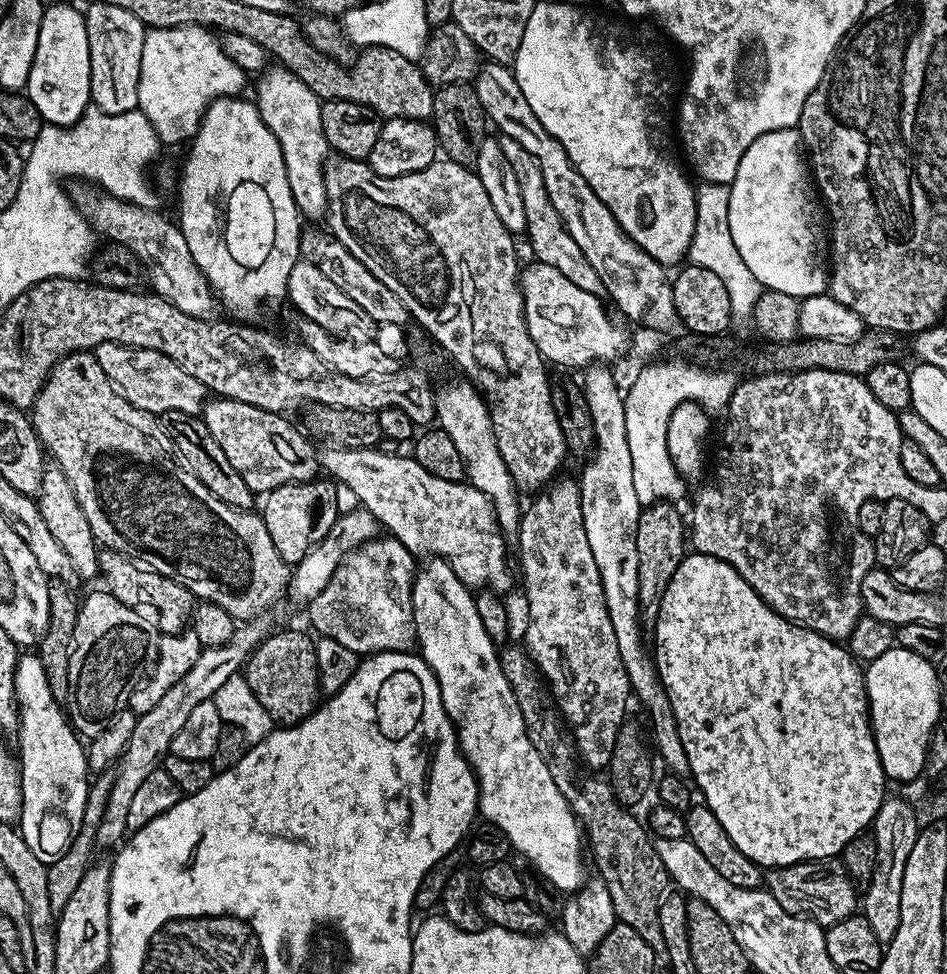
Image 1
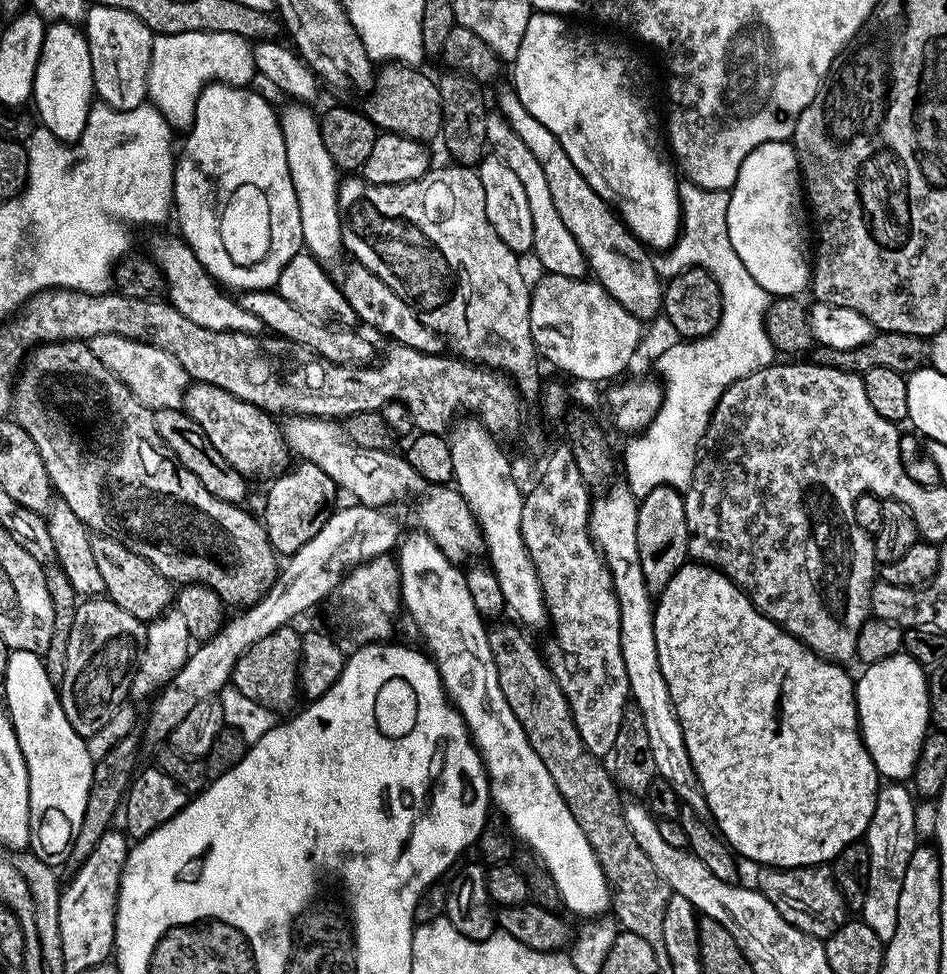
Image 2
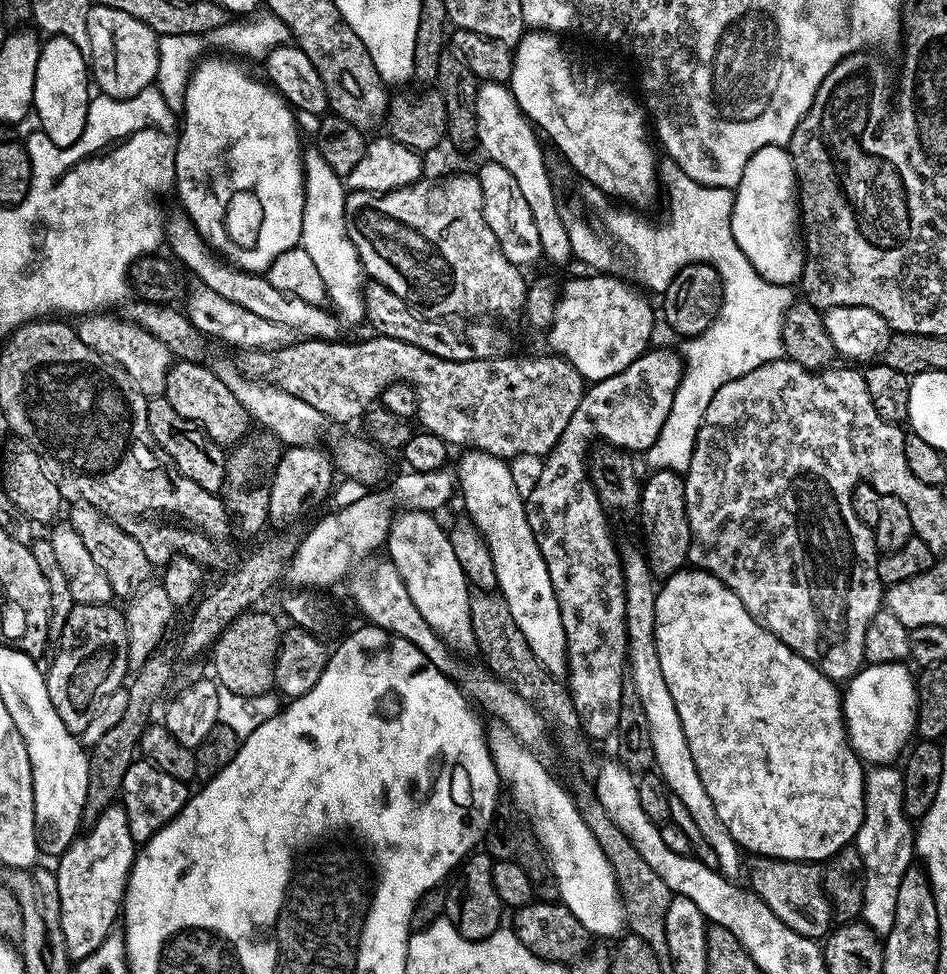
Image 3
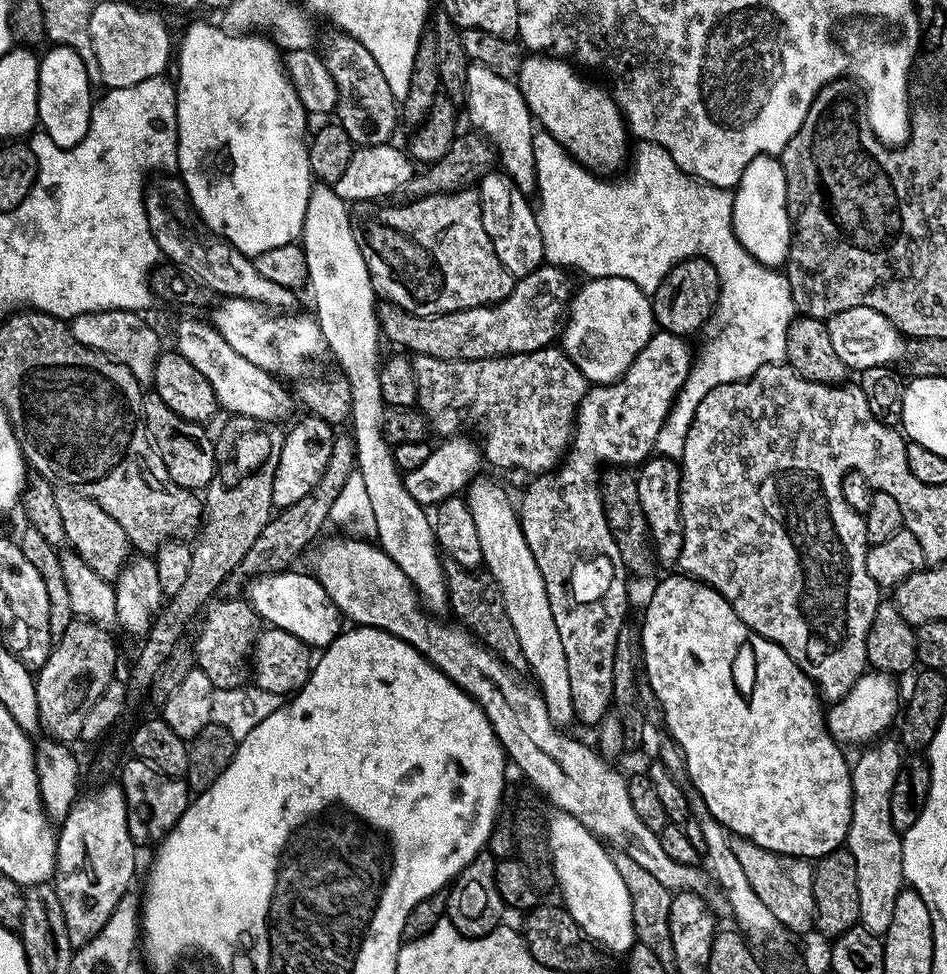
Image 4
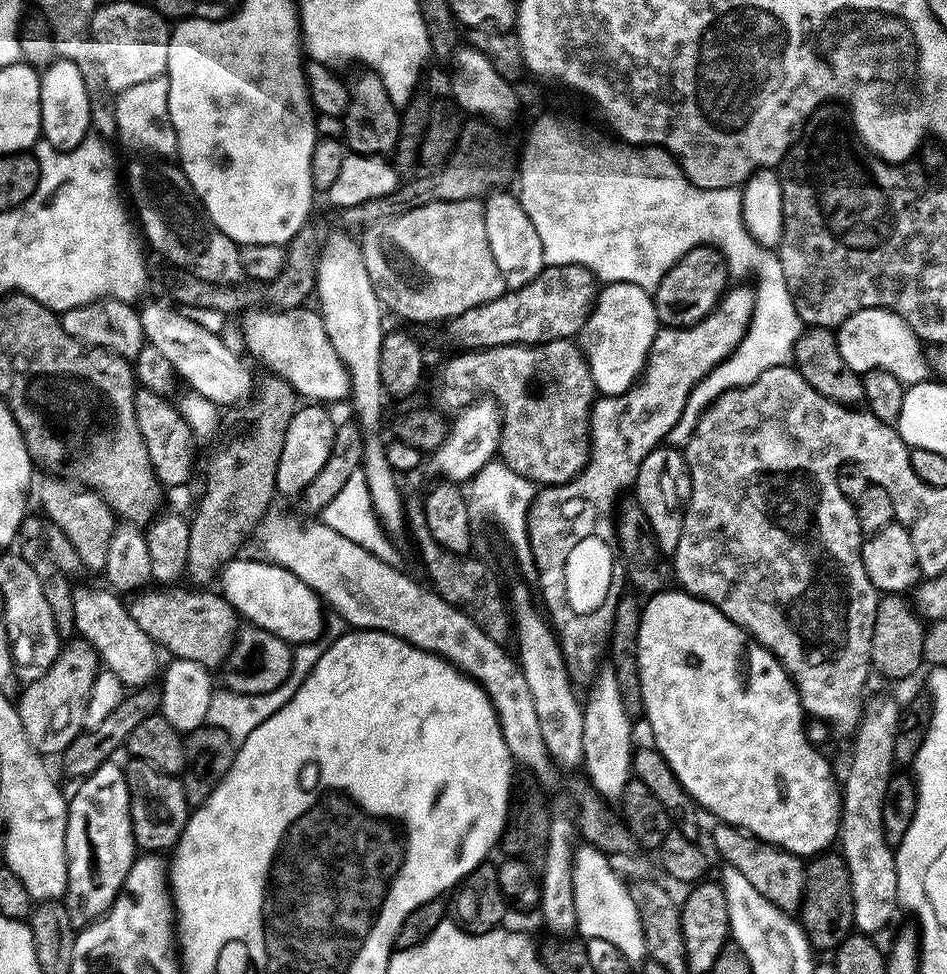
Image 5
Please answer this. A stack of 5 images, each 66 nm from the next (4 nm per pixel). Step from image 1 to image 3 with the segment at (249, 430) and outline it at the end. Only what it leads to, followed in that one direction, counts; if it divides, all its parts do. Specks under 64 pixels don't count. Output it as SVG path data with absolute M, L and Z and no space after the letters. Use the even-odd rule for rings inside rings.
M180 358L173 363L167 374L164 399L170 402L180 418L186 418L197 428L203 429L215 444L224 448L238 444L247 437L246 424L251 423L247 407L237 402L225 379L220 380L210 369L190 361Z

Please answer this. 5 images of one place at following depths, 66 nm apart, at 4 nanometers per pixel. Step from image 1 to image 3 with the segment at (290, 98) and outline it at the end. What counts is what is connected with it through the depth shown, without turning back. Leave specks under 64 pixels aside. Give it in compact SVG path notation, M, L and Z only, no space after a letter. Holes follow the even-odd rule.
M315 150L305 151L302 156L304 162L304 205L302 206L302 234L300 244L310 254L310 259L314 261L314 267L318 270L319 277L322 278L324 295L327 303L332 303L331 311L344 324L361 323L364 320L364 298L362 289L366 283L366 273L364 265L358 258L358 250L354 250L354 242L350 242L348 231L346 230L346 184L334 170L330 170L322 154Z

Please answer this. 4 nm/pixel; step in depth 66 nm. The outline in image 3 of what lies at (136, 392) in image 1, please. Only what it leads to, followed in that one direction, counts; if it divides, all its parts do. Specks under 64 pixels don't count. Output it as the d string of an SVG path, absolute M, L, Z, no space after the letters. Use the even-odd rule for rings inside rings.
M88 314L83 317L81 324L75 325L78 338L94 350L103 360L126 373L131 379L134 387L146 398L160 398L164 396L164 387L167 382L168 371L171 370L174 363L174 354L169 348L163 346L150 345L148 332L140 324L131 319L118 320L112 317L112 314Z

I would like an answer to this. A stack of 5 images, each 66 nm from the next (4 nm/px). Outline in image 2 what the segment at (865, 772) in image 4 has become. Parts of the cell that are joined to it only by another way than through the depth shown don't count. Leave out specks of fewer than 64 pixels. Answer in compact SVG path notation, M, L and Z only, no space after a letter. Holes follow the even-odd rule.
M885 783L876 795L874 814L868 823L866 843L870 854L870 874L862 905L862 919L885 942L894 938L894 930L898 930L898 894L902 894L906 862L910 862L910 854L914 854L918 846L915 802L917 803L907 783Z

